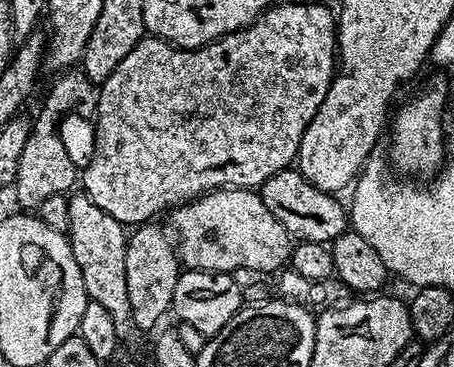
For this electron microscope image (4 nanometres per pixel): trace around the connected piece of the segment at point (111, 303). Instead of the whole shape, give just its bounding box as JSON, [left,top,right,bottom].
[66,194,133,338]

